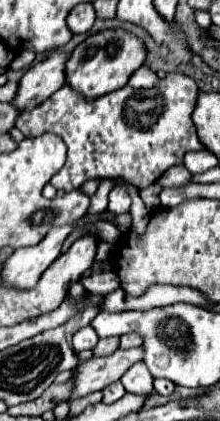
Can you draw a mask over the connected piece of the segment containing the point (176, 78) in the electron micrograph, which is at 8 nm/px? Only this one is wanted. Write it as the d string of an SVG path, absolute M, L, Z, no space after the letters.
M140 67L122 89L94 101L84 99L70 85L64 85L38 107L22 111L16 127L26 137L56 133L66 143L66 165L50 181L58 191L70 193L90 179L112 177L126 177L126 181L144 189L166 173L166 169L180 165L186 151L204 149L192 123L196 99L198 87L194 79L182 73L168 73L160 79L152 69Z

